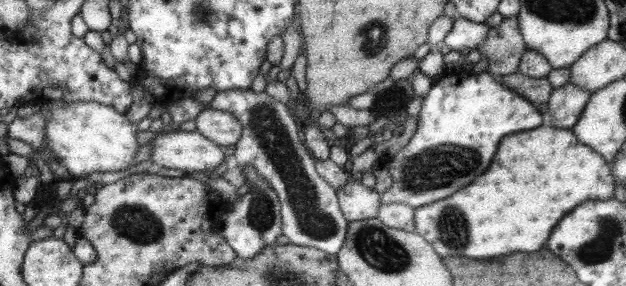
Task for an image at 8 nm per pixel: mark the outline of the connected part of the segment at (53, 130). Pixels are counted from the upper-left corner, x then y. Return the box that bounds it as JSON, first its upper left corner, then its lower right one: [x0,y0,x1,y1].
[46,101,136,178]

